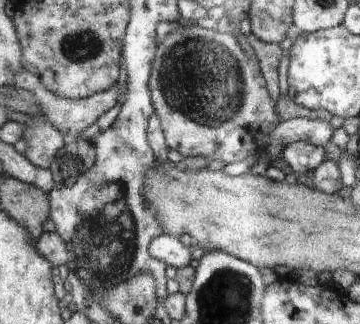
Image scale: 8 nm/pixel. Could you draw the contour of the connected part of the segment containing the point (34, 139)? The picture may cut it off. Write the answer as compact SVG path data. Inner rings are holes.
M30 115L33 117L25 129L25 137L29 150L29 158L36 166L49 169L56 151L61 149L67 142L66 139L45 120L44 115Z

